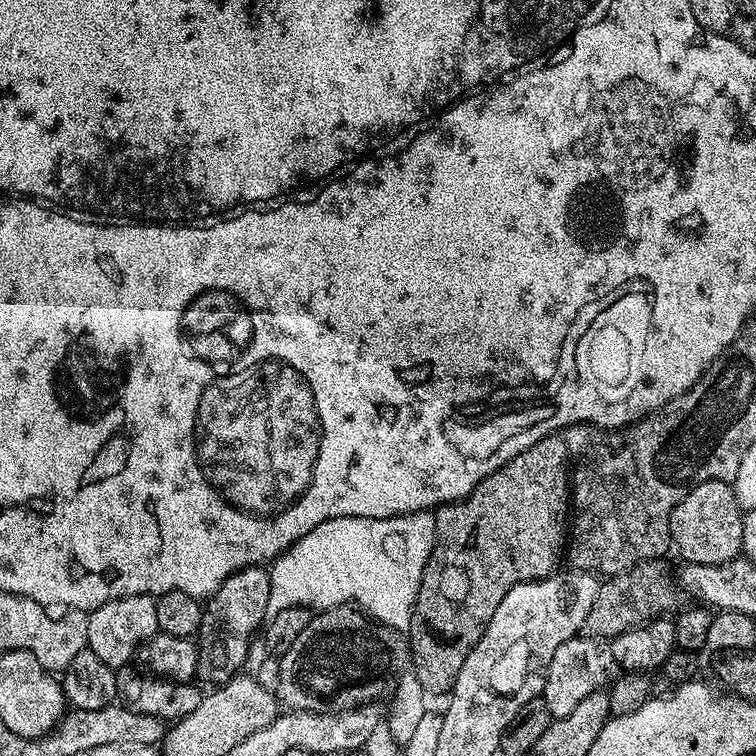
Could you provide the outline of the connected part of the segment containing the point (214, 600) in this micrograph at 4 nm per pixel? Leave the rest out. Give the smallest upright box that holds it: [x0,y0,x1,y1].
[198,566,270,686]

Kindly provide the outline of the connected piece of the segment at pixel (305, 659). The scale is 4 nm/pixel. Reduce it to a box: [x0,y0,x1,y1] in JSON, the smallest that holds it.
[278,603,410,712]

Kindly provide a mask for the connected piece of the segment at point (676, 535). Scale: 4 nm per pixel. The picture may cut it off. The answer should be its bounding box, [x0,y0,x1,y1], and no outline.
[670,480,744,564]

